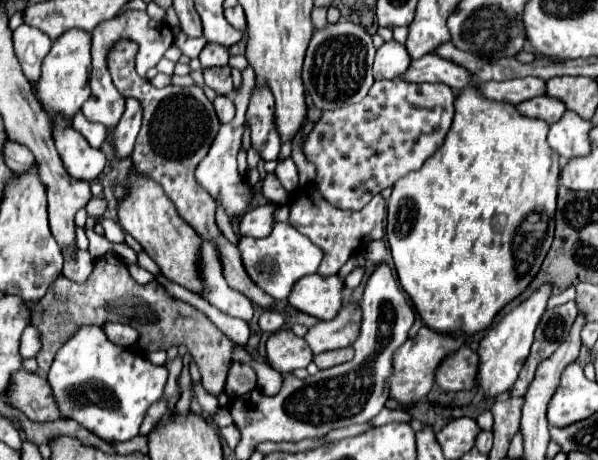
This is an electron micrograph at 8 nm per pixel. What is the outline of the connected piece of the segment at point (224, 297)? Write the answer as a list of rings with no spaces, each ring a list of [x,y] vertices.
[[[202,242],[202,278],[204,278],[204,298],[216,306],[218,310],[222,310],[224,314],[228,316],[234,316],[234,318],[242,318],[244,322],[250,322],[252,320],[252,302],[232,290],[224,276],[222,276],[222,266],[220,266],[220,260],[218,260],[218,254],[214,250],[214,246],[210,242]]]

